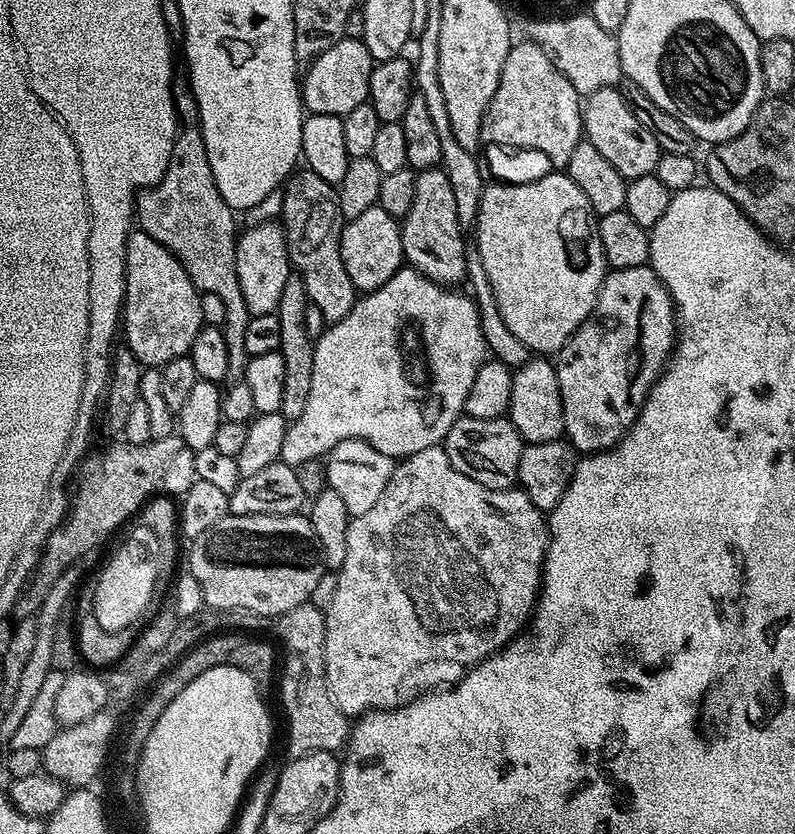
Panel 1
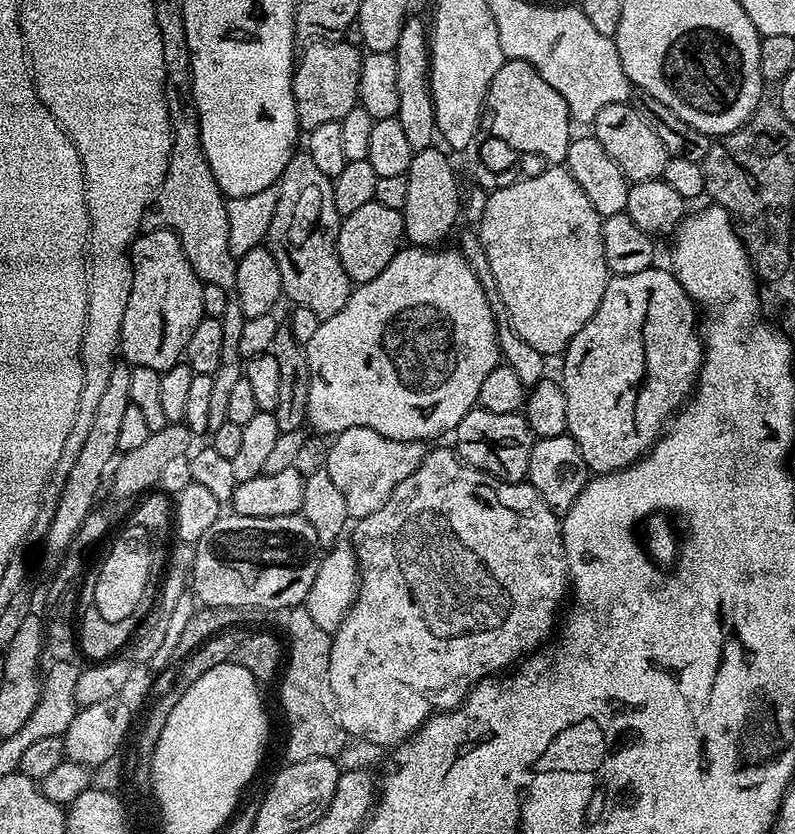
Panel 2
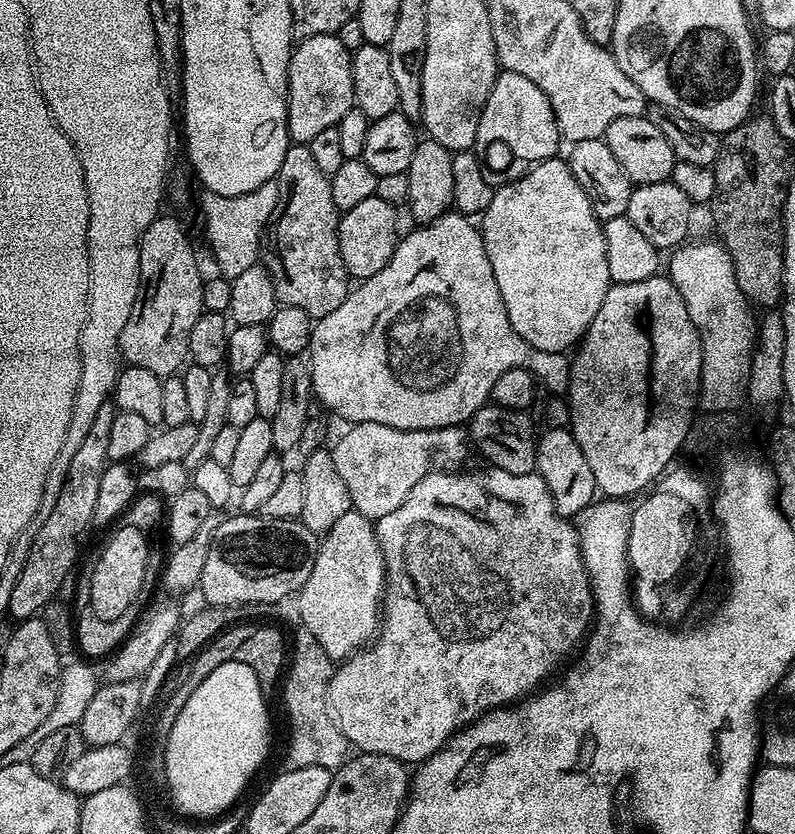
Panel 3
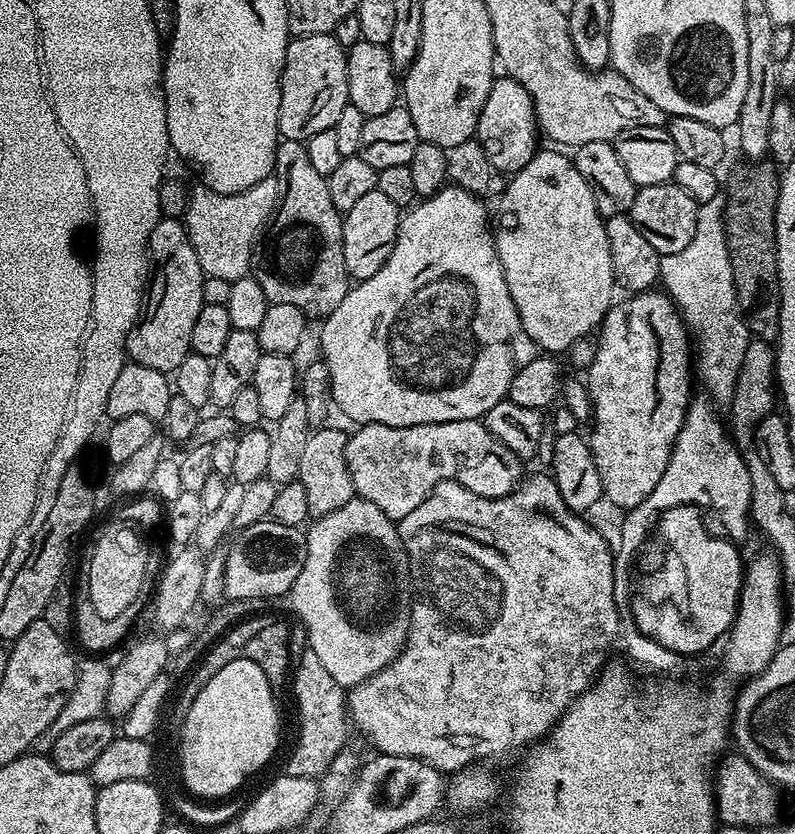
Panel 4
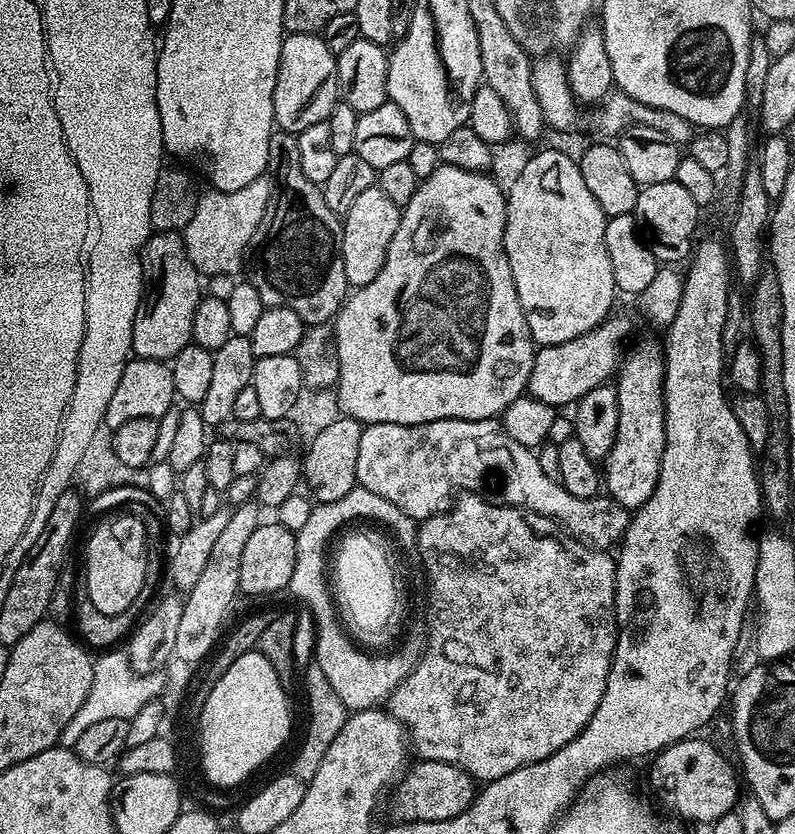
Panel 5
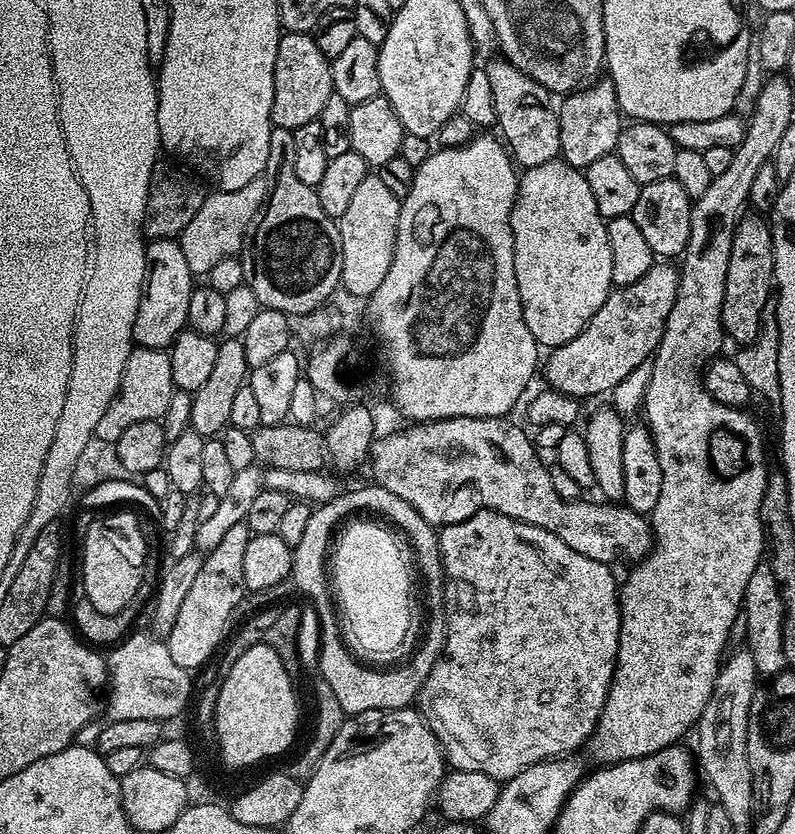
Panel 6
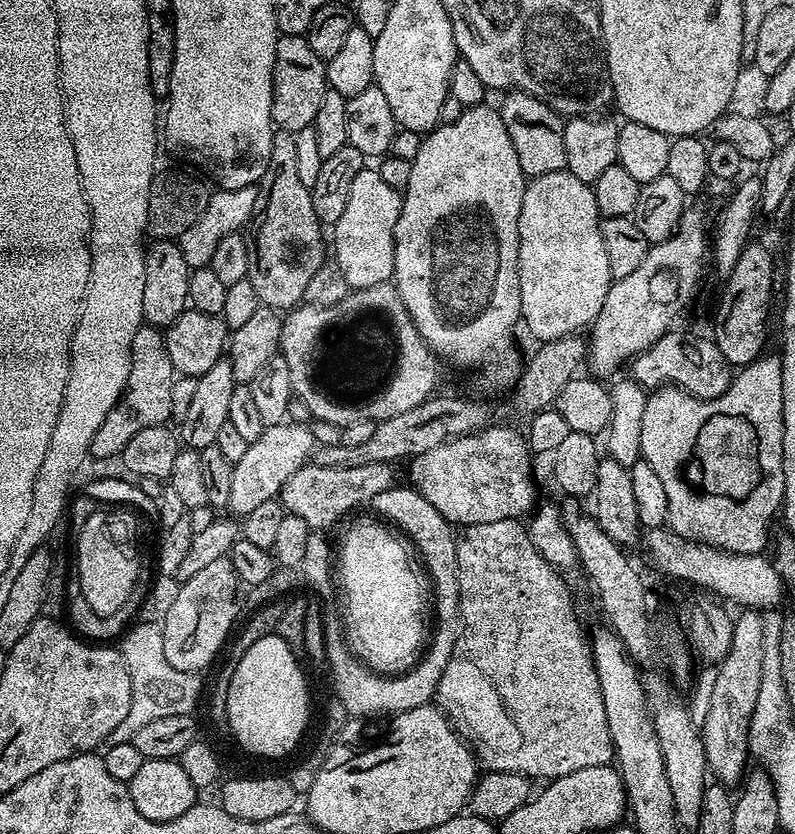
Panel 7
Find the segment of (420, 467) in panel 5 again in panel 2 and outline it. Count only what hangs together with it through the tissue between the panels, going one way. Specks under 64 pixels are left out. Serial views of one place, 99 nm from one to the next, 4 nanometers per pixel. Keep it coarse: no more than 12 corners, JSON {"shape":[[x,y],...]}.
{"shape":[[351,428],[326,471],[358,521],[418,470],[421,441]]}

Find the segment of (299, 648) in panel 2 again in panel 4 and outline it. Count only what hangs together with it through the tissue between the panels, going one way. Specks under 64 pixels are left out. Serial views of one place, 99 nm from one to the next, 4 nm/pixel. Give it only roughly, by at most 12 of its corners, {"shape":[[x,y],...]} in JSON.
{"shape":[[304,650],[289,776],[323,777],[350,732],[346,692]]}

